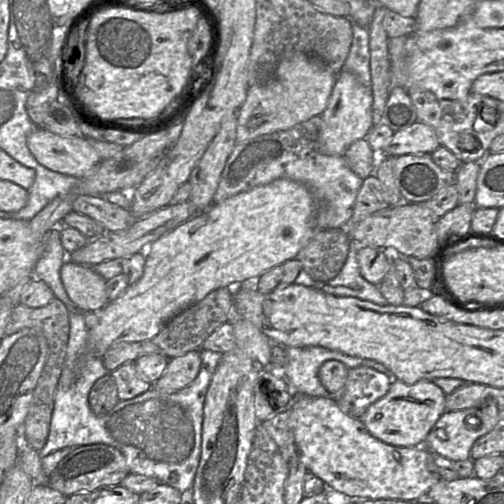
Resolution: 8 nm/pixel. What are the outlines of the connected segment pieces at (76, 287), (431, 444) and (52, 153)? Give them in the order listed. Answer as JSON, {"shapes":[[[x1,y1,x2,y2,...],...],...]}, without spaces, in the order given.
{"shapes":[[[66,260,60,275,62,284,77,310,98,312,108,304,106,280,91,266]],[[488,398,479,406,445,411,431,429,423,444,431,452,437,453,453,462,467,460,474,442,489,433,498,423,498,406,494,399]],[[34,128,27,145,35,159,44,167,83,179,100,163,89,140,81,135,61,136,43,128]]]}

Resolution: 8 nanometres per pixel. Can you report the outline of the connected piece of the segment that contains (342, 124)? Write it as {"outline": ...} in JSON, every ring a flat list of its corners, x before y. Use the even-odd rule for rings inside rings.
{"outline":[[342,69,336,77,328,104,320,115,319,151,326,155,344,156,352,143,366,139,373,128,372,105,371,89,364,86,353,73]]}

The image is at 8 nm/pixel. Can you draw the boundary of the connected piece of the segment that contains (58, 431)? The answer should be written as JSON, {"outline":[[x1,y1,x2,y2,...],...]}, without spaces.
{"outline":[[200,350,201,368,196,379,186,388,175,393,162,393,153,387,130,400,119,400,116,406,104,416,96,416,89,405,89,392,94,383,107,375,100,357,87,357,80,375,69,385,58,382,55,391,54,408,50,429,44,447,38,452,40,457,63,448,76,448,92,444,105,444,117,448,125,457,130,473,154,478,159,483,170,485,181,493,192,489,200,463,204,403,212,377,221,362,222,355,217,352]]}

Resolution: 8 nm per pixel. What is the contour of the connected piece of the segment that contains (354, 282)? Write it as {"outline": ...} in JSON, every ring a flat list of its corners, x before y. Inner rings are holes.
{"outline":[[351,240,345,264,335,278,327,282,317,281,312,279,304,269,301,269,294,283,316,288,337,297,355,297,380,306,389,305,380,293,378,286,369,283,360,274,357,260,358,247,359,245]]}

